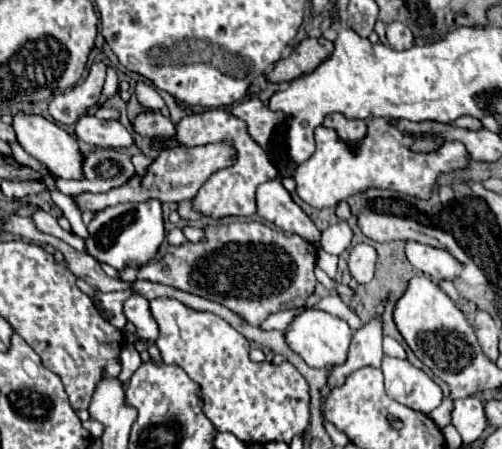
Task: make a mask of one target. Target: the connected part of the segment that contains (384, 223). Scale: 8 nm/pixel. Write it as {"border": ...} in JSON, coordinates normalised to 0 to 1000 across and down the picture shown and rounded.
{"border":[[[729,463],[709,479],[709,497],[717,514],[737,528],[741,537],[833,537],[849,541],[873,555],[884,555],[900,563],[920,590],[932,586],[932,568],[912,550],[904,528],[896,519],[884,519],[878,510],[865,510],[861,503],[841,501],[813,483],[793,483],[781,477],[753,477],[737,463]]]}

